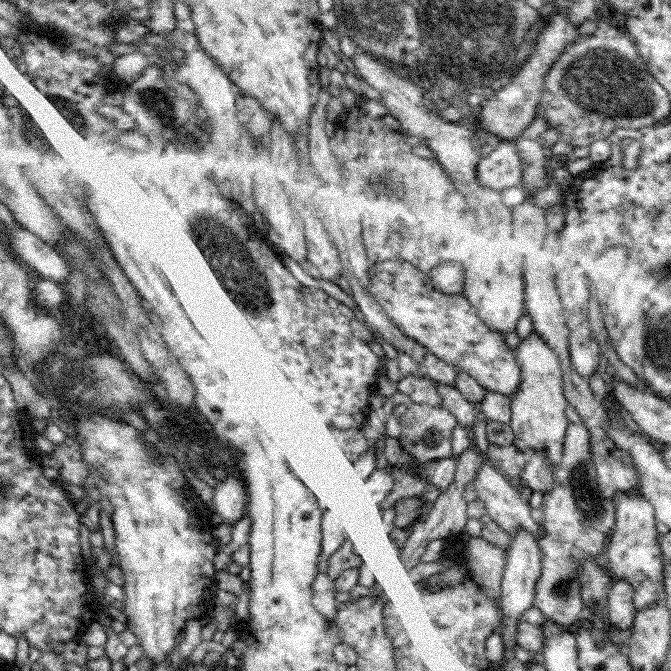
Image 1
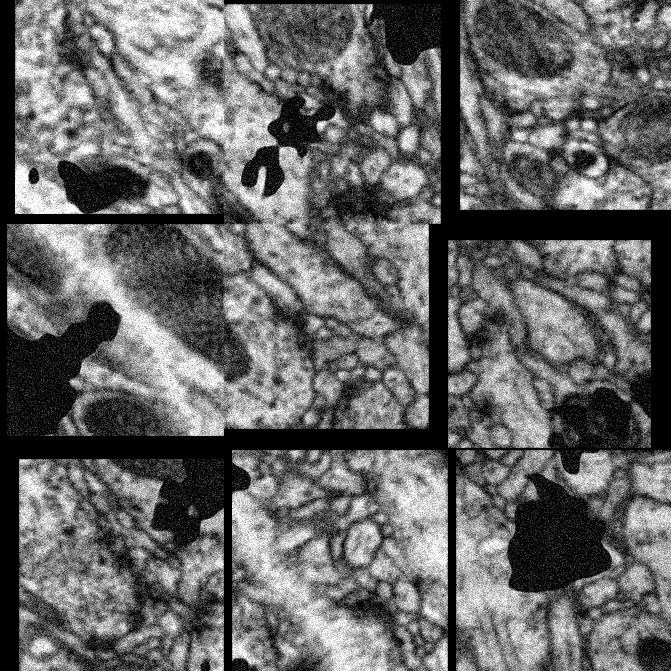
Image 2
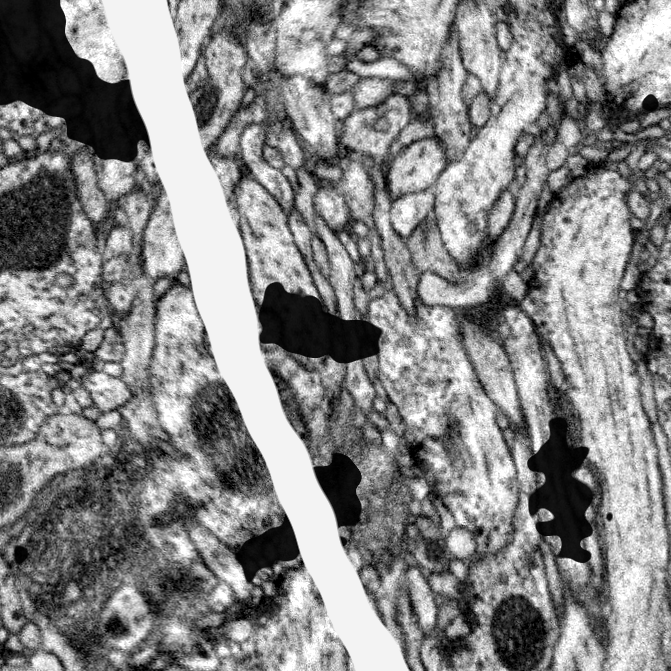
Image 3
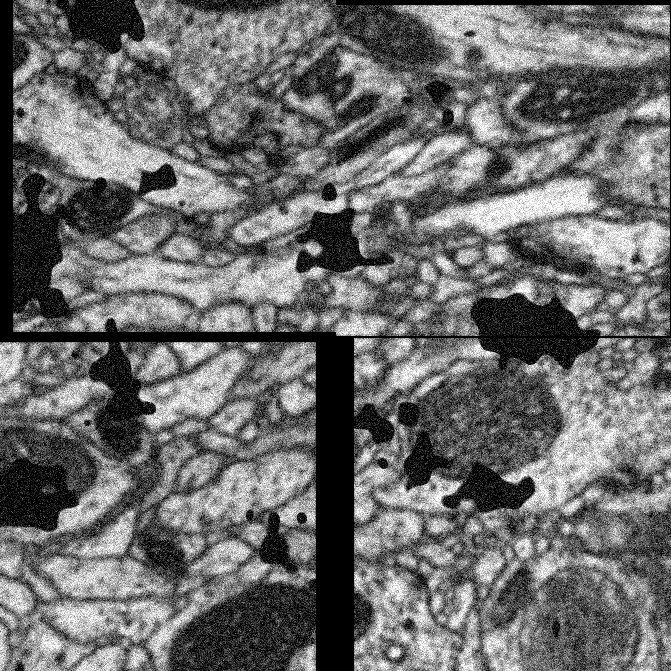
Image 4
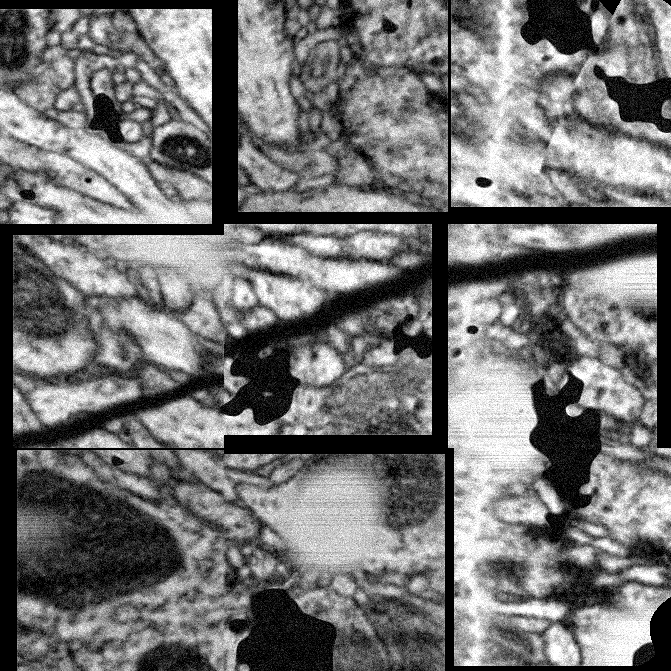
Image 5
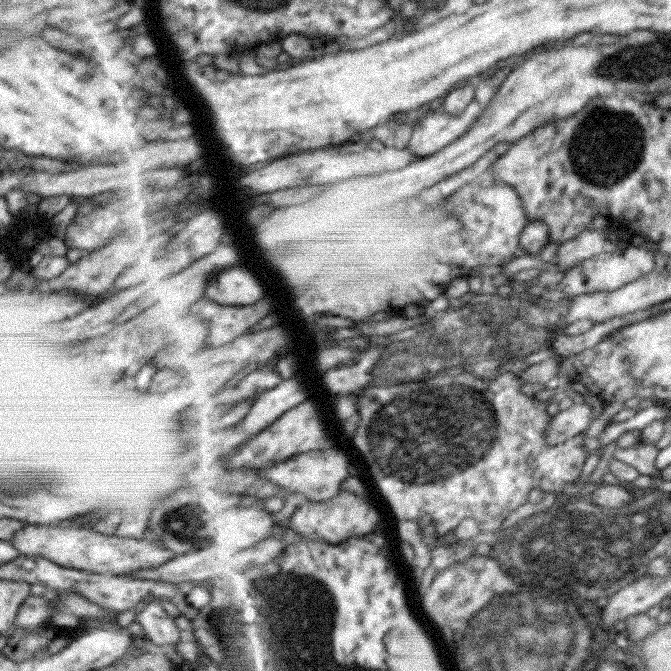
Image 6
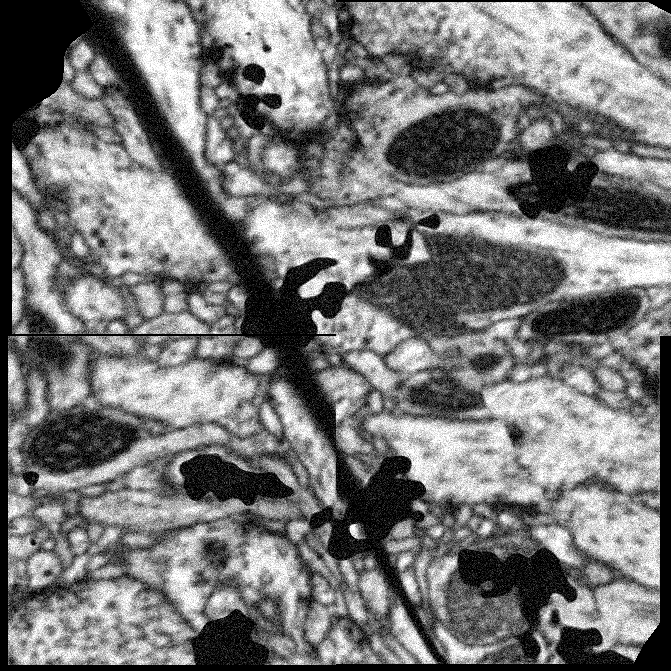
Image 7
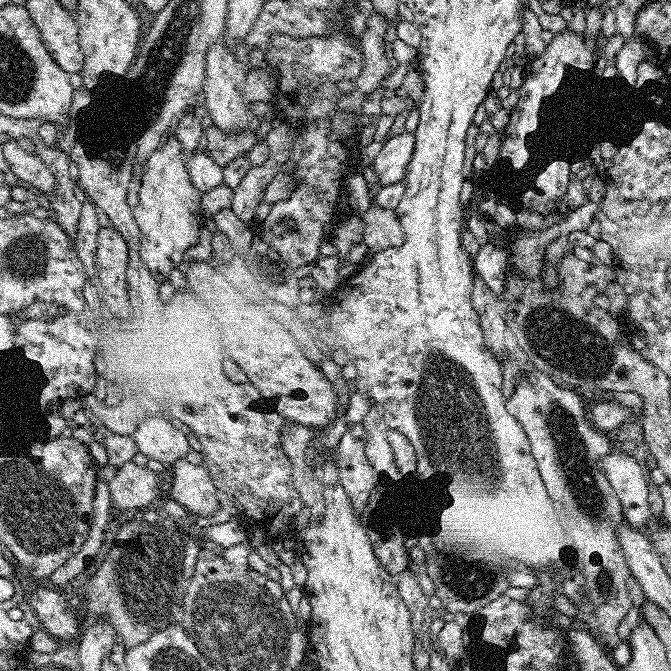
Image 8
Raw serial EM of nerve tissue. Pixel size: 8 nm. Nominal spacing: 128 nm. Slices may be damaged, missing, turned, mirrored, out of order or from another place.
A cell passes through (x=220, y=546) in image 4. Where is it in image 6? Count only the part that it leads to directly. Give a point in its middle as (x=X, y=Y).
(x=237, y=529)

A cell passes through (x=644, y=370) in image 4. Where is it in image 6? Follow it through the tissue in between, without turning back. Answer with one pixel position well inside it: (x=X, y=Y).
(x=574, y=422)

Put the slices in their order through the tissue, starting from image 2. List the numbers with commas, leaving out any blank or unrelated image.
2, 7, 8, 1, 3, 6, 5, 4

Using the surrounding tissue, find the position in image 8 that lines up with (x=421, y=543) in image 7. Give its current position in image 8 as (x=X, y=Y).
(x=247, y=536)

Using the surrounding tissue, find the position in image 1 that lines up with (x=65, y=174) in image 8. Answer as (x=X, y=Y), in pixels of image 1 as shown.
(x=644, y=432)

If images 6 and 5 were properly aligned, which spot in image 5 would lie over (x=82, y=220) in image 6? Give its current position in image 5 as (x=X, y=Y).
(x=171, y=129)

